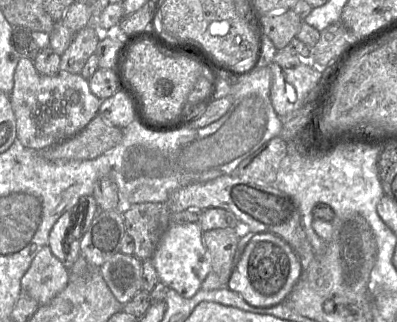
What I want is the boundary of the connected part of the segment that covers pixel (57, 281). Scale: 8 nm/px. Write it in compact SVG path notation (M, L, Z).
M47 245L32 260L21 279L21 289L43 306L65 289L68 280L69 271Z

